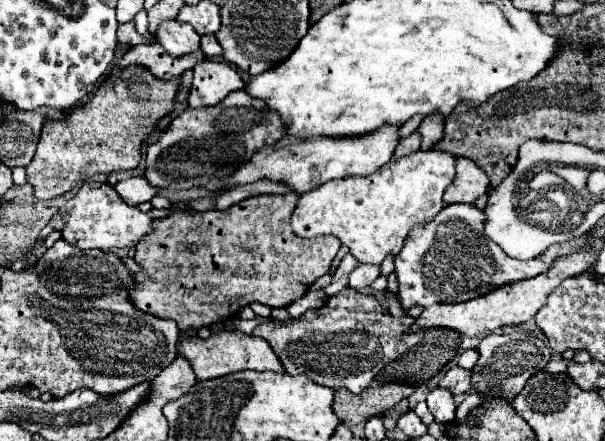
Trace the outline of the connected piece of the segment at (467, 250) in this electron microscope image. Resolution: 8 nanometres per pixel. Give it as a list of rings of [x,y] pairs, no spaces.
[[[468,203],[448,205],[432,221],[428,221],[426,225],[418,225],[418,229],[414,229],[414,233],[410,233],[410,237],[406,239],[406,245],[402,247],[402,251],[396,255],[396,275],[398,275],[398,283],[400,283],[400,287],[398,287],[400,305],[404,309],[410,309],[414,305],[430,307],[434,303],[460,303],[460,301],[468,301],[468,299],[486,295],[488,291],[492,291],[494,287],[498,287],[502,283],[514,283],[514,281],[544,273],[556,257],[562,257],[576,249],[582,249],[586,245],[584,237],[586,235],[572,239],[568,243],[552,245],[540,257],[536,257],[532,261],[518,261],[518,259],[508,257],[502,249],[498,249],[496,243],[488,241],[488,237],[484,235],[484,213],[480,209],[476,209],[474,205],[468,205]]]

